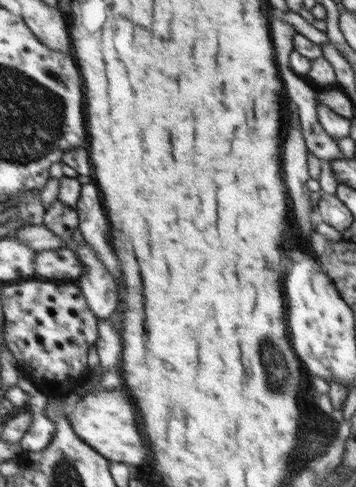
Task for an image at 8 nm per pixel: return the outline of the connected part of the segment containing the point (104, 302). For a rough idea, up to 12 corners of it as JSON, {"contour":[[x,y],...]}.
{"contour":[[84,240],[74,253],[85,266],[78,281],[97,318],[119,304],[114,276]]}

